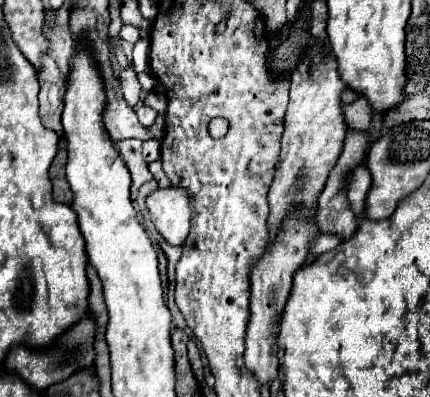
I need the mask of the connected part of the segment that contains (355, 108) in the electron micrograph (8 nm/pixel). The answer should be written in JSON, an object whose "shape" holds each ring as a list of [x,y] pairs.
{"shape":[[[358,98],[352,104],[346,104],[344,106],[344,118],[346,118],[346,124],[350,128],[356,128],[356,130],[368,128],[370,118],[372,118],[372,106],[370,106],[368,98]]]}

